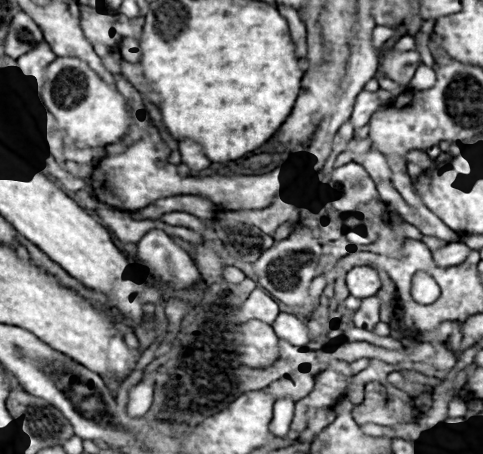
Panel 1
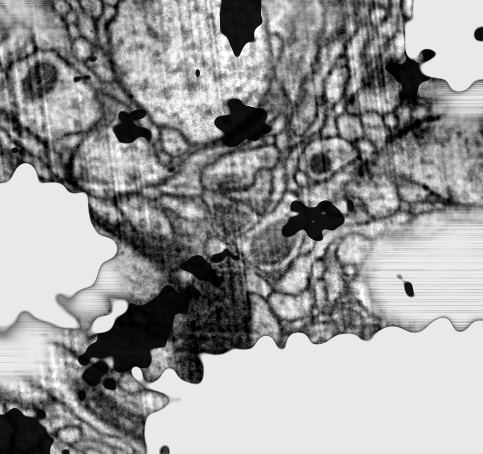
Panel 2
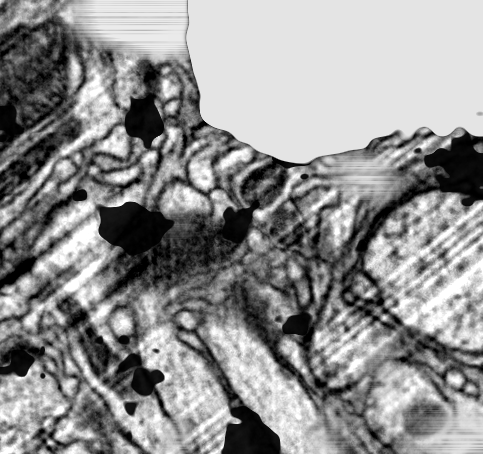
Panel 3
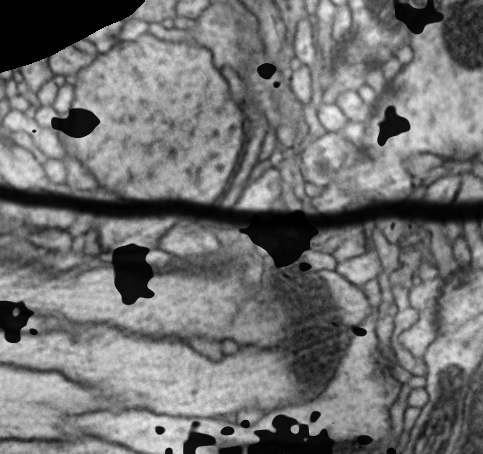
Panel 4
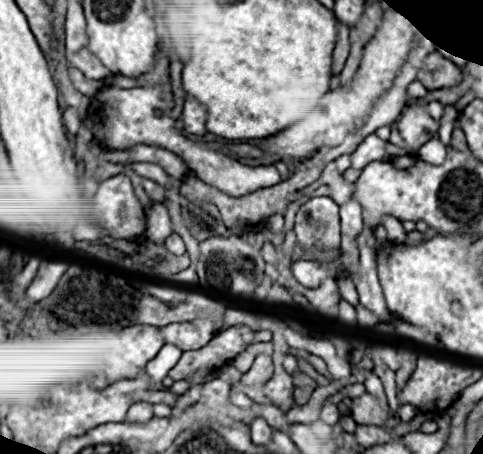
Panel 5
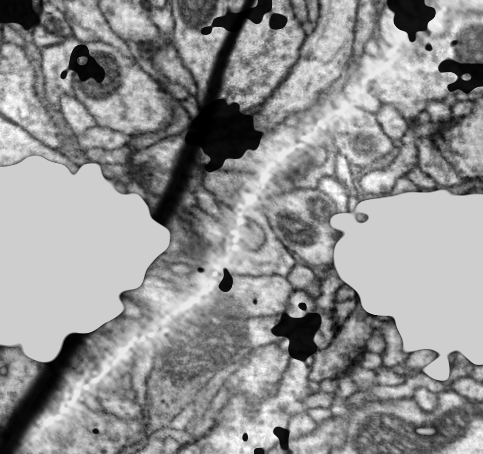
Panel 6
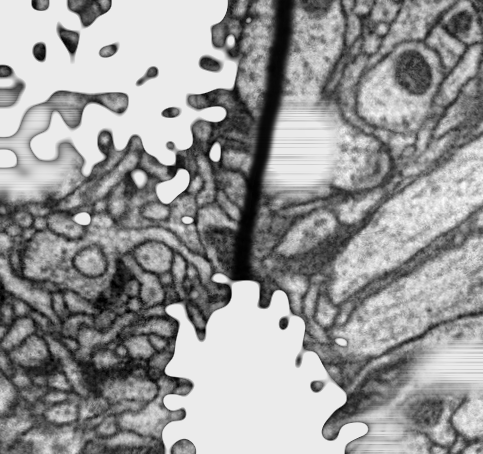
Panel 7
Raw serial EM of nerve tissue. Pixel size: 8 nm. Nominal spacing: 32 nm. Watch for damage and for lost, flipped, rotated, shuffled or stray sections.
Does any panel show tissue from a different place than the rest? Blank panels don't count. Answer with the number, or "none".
none

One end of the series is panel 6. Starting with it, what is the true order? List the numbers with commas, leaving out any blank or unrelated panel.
6, 5, 1, 7, 3, 2, 4

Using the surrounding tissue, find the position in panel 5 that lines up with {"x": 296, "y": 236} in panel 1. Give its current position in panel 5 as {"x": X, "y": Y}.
{"x": 248, "y": 238}

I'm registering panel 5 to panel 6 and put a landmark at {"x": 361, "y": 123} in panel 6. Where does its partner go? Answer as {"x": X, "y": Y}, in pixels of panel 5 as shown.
{"x": 325, "y": 211}

